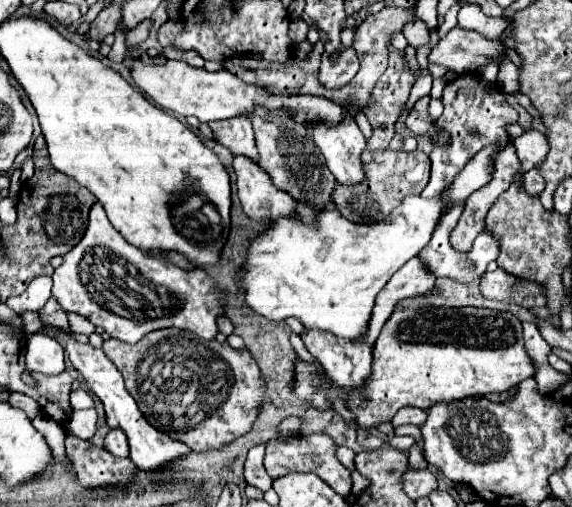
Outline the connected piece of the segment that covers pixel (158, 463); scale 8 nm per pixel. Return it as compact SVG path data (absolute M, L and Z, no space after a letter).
M41 327L37 333L39 335L47 335L51 339L57 339L61 345L65 345L65 351L67 351L67 357L69 357L71 365L75 367L75 371L79 371L83 375L83 381L87 383L89 391L101 399L101 403L105 407L105 415L107 415L107 425L109 427L121 427L127 433L127 439L129 439L129 459L139 469L143 469L143 471L159 469L163 465L167 465L169 461L173 461L177 457L183 457L185 453L191 451L185 443L179 443L179 441L171 439L169 435L165 435L163 431L159 431L159 429L155 429L155 427L151 427L147 423L143 413L137 409L135 399L125 389L125 383L123 383L123 377L121 377L119 369L115 367L115 363L111 363L111 359L107 359L107 355L103 355L101 349L95 349L89 343L79 343L65 329Z

